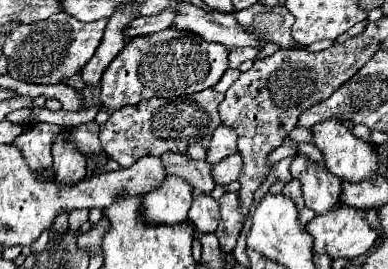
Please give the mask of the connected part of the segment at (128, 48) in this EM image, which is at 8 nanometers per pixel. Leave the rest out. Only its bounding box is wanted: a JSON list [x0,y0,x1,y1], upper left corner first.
[101,28,229,112]

